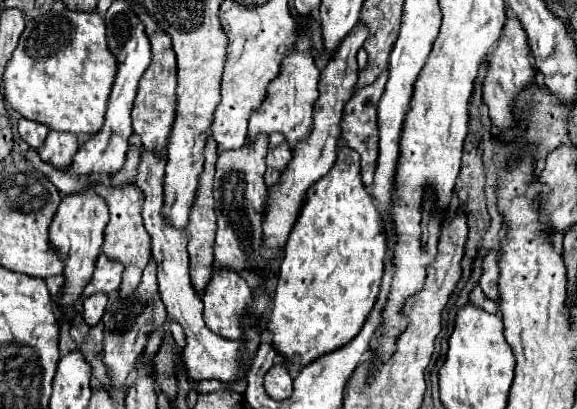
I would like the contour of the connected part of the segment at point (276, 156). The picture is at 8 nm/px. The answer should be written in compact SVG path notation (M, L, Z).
M281 143L281 145L273 147L273 149L269 149L269 153L267 153L267 165L271 169L281 171L281 169L285 169L289 165L289 161L291 161L291 149L289 149L287 143Z

